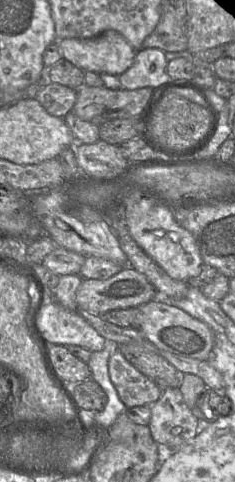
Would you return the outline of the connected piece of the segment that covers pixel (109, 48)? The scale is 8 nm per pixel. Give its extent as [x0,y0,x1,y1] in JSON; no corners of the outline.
[56,30,136,76]

